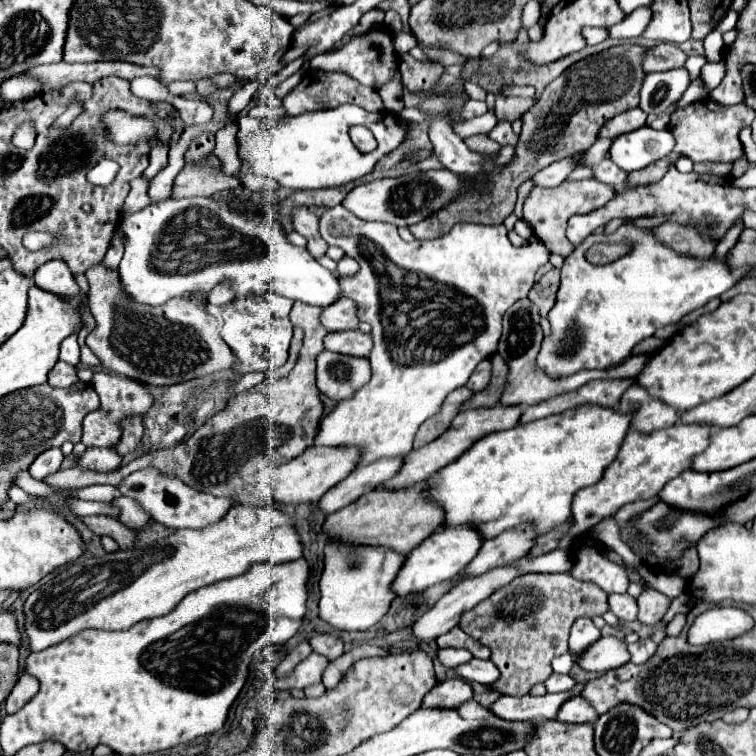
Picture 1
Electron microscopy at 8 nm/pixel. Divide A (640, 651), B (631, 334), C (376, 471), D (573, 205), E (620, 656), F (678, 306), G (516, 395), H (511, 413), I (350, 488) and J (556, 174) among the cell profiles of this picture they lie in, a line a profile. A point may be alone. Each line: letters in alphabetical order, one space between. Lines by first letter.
A
B F
C I
D
E
G
H
J

